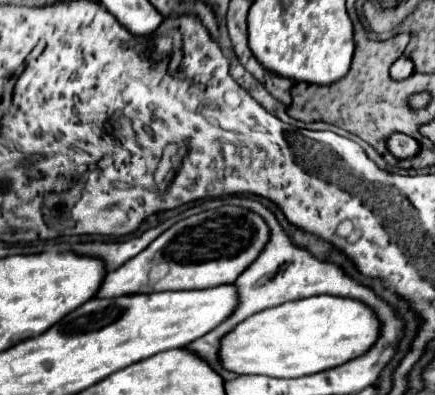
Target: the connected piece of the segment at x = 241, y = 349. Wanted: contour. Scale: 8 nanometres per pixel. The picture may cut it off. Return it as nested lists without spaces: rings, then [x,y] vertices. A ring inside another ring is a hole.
[[[311,296],[279,308],[269,308],[239,322],[219,346],[219,362],[239,376],[263,374],[273,378],[299,378],[339,366],[367,352],[379,336],[373,310],[357,300],[337,296]]]

